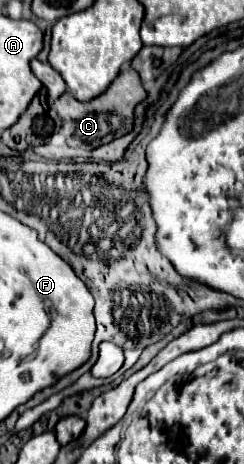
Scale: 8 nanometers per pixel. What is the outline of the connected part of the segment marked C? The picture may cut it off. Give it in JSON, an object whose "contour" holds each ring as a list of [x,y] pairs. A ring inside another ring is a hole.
{"contour":[[[124,65],[122,71],[118,73],[118,77],[112,81],[112,85],[104,91],[104,95],[98,95],[92,101],[80,103],[70,93],[64,93],[52,103],[52,109],[58,113],[58,117],[62,121],[62,135],[66,137],[68,145],[90,151],[90,149],[96,149],[96,147],[110,143],[116,137],[122,137],[124,133],[128,133],[132,129],[134,105],[140,103],[144,97],[146,97],[146,91],[140,85],[138,73],[134,69],[130,69],[128,65]]]}

